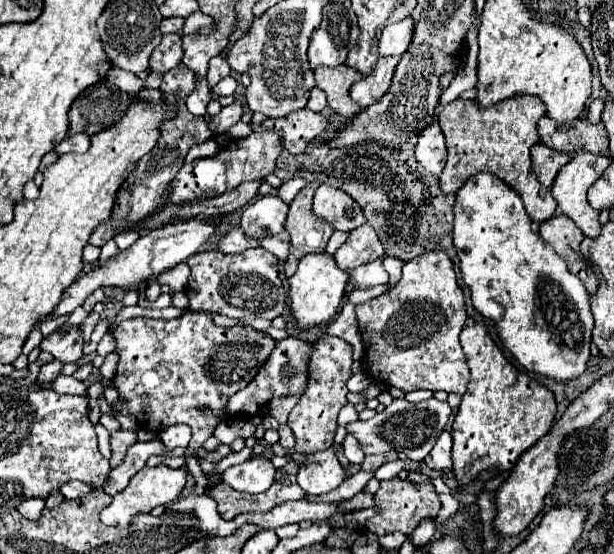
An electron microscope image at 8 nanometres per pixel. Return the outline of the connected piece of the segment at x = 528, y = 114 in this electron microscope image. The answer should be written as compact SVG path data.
M518 94L514 98L502 100L488 108L482 108L478 100L456 98L438 112L438 124L444 132L448 146L448 162L442 170L440 184L446 194L456 194L458 188L478 172L492 172L502 178L510 188L514 188L528 212L536 222L544 222L554 216L556 200L550 190L538 182L536 172L532 170L530 148L540 140L536 132L536 122L546 114L546 104L538 96Z

